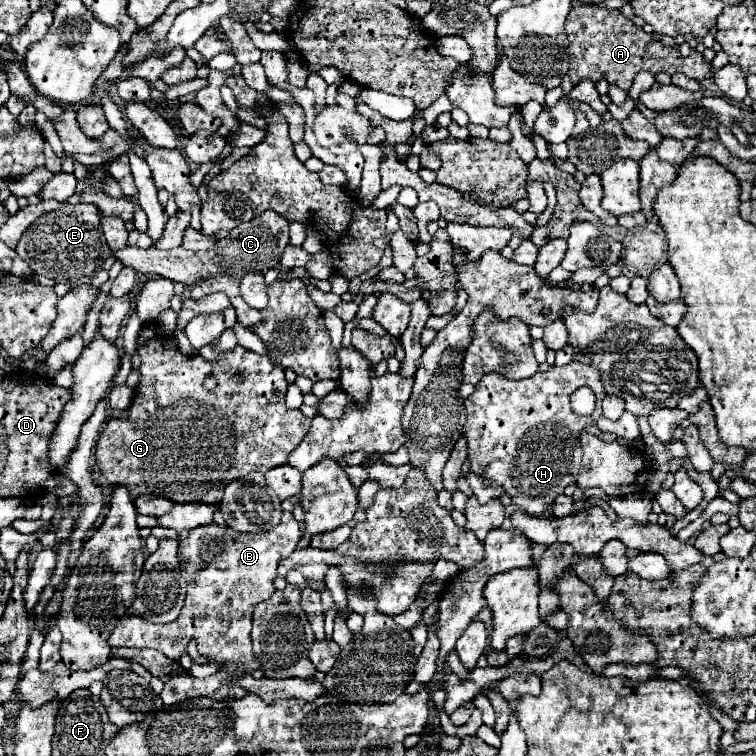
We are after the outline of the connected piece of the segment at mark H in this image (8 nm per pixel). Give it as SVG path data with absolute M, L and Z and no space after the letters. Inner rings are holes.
M569 362L563 368L551 366L547 372L537 372L527 380L503 380L497 372L483 376L475 392L465 400L467 422L463 436L467 440L469 470L503 486L519 510L531 516L545 514L555 496L563 494L569 484L575 484L581 464L579 434L585 426L599 420L603 398L599 370L591 364ZM581 386L589 386L597 398L595 412L587 418L575 414L569 402L569 396Z

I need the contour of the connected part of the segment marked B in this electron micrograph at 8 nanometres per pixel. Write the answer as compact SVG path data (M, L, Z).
M290 512L283 513L281 524L273 530L259 534L243 534L231 528L223 530L215 522L191 530L179 546L179 554L189 554L189 560L183 560L183 566L189 566L189 596L179 620L171 624L153 624L131 614L119 620L107 644L111 648L153 648L177 662L193 640L197 642L197 650L215 664L231 660L243 664L251 672L257 670L261 664L251 644L253 608L275 592L273 580L277 576L277 564L291 556L301 537L299 523Z

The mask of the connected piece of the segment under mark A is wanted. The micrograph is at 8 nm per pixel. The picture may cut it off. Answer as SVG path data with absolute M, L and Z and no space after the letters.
M575 6L567 16L565 34L569 38L567 54L569 54L569 76L573 84L577 84L579 80L597 82L601 76L605 76L609 84L617 84L627 92L633 84L635 74L641 70L653 74L683 72L687 78L693 80L711 78L711 64L705 62L705 58L699 52L681 56L677 48L663 46L657 38L645 34L643 28L635 26L631 20L625 20L625 16L619 10L607 10L601 6Z

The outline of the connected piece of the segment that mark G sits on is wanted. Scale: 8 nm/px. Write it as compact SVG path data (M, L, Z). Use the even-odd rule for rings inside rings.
M151 320L145 322L137 336L137 352L141 356L139 386L131 408L123 418L109 420L97 440L95 460L111 486L125 486L131 496L155 494L171 502L205 502L217 504L229 482L249 472L267 472L273 466L287 462L287 456L311 428L311 420L301 410L289 410L285 406L287 380L285 370L275 366L267 354L255 354L241 346L221 354L209 362L199 354L183 356L173 342L173 334L165 334L165 328ZM207 374L217 378L215 390L205 390L203 382Z

